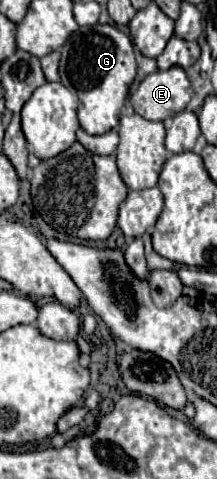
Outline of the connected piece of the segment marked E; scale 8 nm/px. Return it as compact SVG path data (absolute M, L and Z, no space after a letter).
M173 66L145 76L139 88L131 94L131 104L145 120L163 122L177 112L183 112L191 96L193 90L185 70Z

